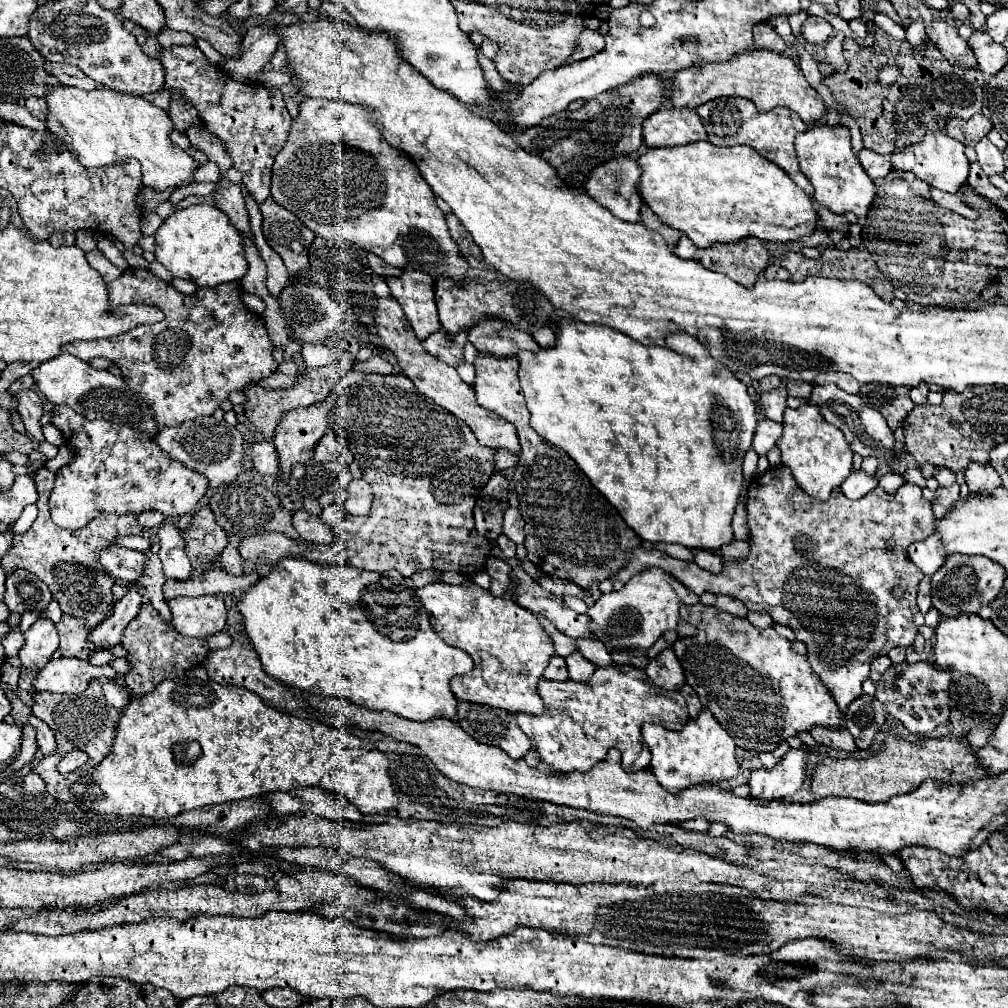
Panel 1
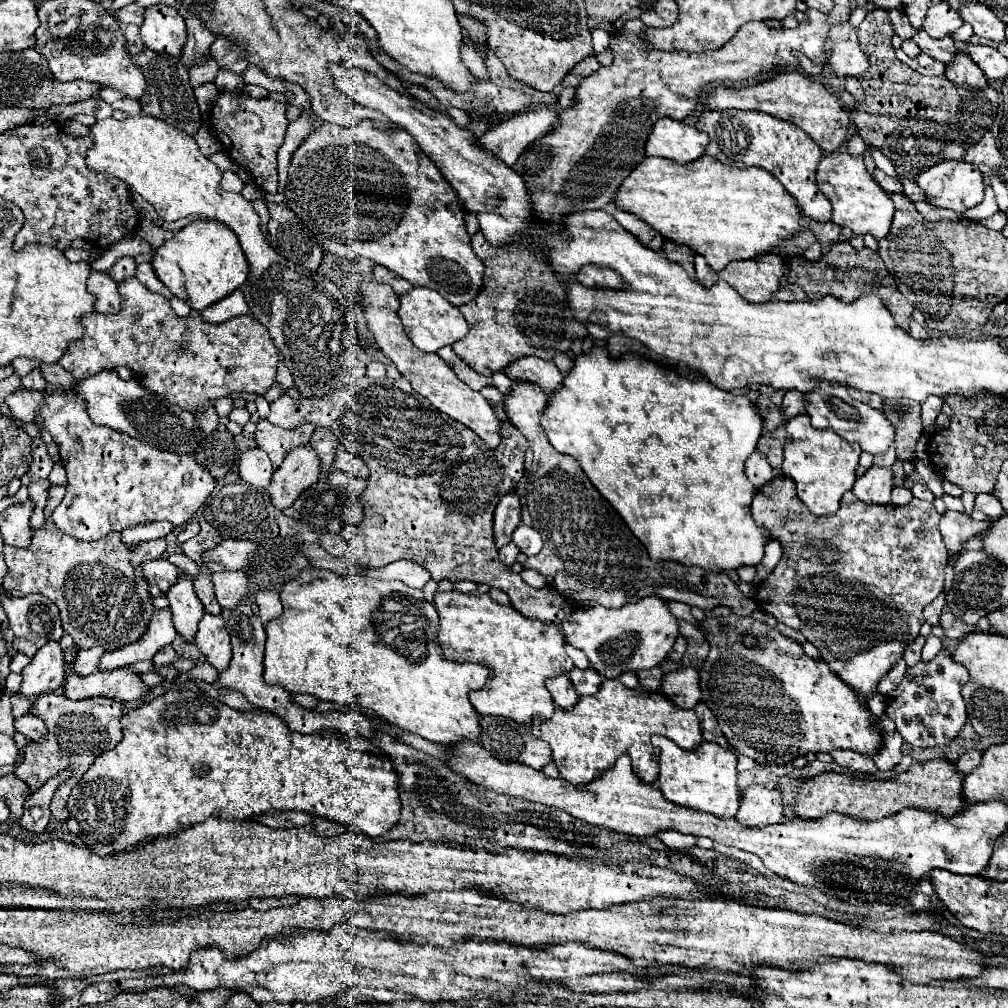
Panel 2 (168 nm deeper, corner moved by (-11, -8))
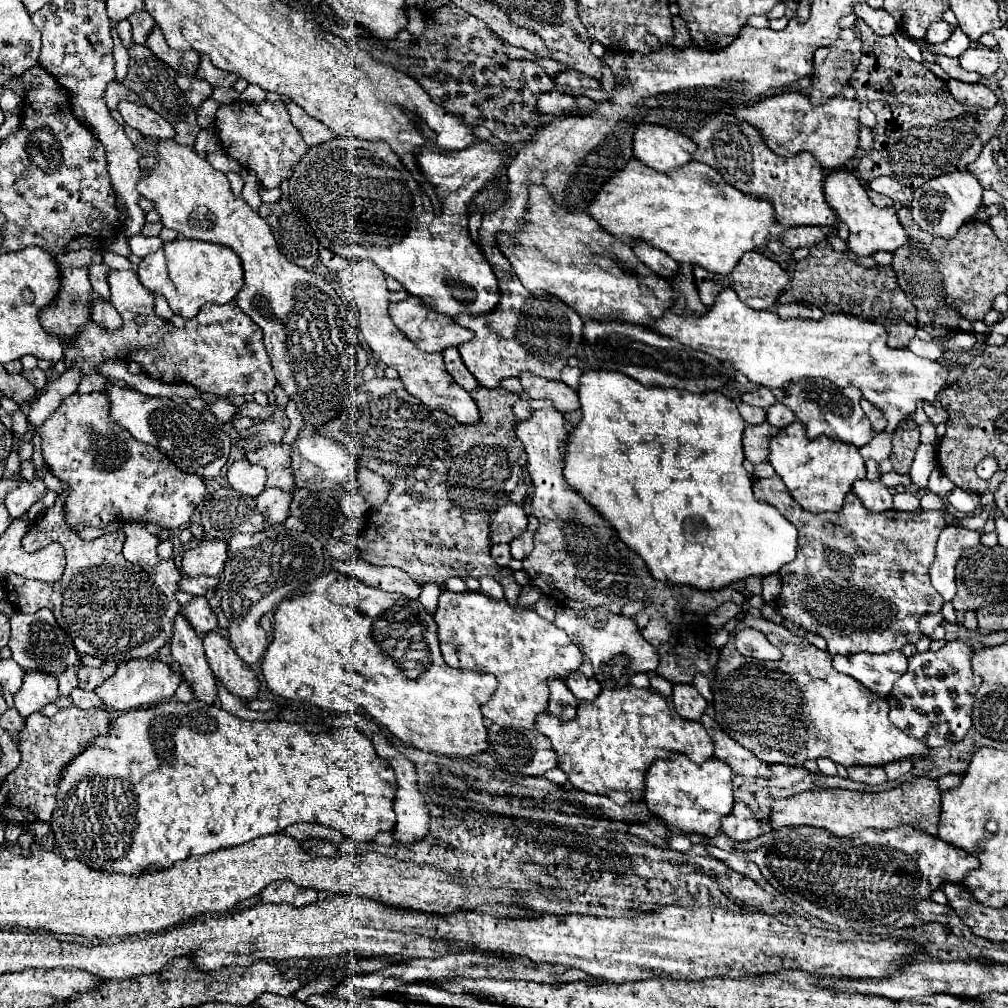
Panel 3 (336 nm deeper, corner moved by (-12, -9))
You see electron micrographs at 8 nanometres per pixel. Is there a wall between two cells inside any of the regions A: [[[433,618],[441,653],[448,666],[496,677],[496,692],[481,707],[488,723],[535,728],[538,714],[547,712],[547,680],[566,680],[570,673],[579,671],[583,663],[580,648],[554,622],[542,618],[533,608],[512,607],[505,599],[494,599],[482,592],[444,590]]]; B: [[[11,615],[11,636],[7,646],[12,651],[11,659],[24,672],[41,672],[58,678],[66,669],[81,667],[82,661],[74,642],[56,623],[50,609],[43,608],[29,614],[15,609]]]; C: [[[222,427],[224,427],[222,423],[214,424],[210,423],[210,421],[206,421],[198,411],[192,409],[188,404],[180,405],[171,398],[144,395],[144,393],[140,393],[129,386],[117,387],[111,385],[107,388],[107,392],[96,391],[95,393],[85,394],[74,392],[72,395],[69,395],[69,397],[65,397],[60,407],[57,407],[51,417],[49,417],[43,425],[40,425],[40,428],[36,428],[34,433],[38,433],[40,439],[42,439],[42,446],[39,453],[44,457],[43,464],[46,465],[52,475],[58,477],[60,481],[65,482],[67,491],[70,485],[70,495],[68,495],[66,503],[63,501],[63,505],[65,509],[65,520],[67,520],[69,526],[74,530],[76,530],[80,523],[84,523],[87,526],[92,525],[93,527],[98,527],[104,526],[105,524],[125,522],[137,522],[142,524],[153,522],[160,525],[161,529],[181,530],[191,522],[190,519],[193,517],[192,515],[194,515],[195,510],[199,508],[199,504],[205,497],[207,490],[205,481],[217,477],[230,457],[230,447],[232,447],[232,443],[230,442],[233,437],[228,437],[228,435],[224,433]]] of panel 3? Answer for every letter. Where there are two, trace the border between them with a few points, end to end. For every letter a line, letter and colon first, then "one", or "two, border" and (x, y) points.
A: one
B: one
C: two, border (107, 392), (109, 416), (113, 420), (137, 440), (157, 448), (182, 471), (204, 481)

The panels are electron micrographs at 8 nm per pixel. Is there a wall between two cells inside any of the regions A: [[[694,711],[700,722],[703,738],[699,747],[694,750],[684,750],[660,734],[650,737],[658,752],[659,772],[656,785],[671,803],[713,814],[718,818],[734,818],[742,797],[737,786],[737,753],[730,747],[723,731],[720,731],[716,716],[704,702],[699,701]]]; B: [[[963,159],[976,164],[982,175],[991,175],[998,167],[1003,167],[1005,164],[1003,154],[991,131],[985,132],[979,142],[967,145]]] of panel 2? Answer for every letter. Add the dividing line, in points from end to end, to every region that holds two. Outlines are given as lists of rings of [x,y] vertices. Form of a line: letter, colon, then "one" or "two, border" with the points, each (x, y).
A: two, border (703, 741), (715, 741), (720, 745), (729, 747)
B: one

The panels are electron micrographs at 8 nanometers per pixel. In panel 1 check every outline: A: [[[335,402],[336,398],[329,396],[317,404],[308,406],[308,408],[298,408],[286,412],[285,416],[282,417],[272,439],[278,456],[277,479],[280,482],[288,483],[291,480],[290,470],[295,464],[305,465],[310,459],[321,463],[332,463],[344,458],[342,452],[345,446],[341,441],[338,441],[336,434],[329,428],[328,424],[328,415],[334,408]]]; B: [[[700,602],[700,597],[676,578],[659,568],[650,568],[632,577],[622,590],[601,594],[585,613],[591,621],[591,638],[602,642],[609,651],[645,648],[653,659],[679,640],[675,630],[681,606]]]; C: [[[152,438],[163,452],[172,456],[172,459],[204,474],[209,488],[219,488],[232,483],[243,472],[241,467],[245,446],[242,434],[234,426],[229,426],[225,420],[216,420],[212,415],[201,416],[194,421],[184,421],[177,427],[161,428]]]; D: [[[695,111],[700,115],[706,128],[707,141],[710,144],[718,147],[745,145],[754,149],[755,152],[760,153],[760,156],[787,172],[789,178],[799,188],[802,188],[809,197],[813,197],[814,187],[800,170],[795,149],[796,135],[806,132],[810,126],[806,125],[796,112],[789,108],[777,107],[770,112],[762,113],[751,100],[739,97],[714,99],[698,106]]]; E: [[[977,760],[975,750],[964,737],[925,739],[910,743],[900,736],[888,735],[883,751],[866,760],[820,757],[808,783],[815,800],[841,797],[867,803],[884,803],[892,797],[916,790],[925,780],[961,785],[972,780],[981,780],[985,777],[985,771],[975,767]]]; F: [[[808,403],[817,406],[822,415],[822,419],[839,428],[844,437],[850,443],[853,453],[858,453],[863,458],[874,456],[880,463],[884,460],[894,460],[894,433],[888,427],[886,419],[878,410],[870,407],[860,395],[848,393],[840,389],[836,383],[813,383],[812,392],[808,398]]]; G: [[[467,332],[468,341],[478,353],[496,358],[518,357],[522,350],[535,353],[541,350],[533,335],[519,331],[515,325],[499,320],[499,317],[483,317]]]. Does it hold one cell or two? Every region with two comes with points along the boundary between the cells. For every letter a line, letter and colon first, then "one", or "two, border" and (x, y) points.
A: two, border (328, 427), (313, 449), (313, 458)
B: two, border (674, 630), (668, 629), (647, 649)
C: one
D: one
E: one
F: one
G: one

